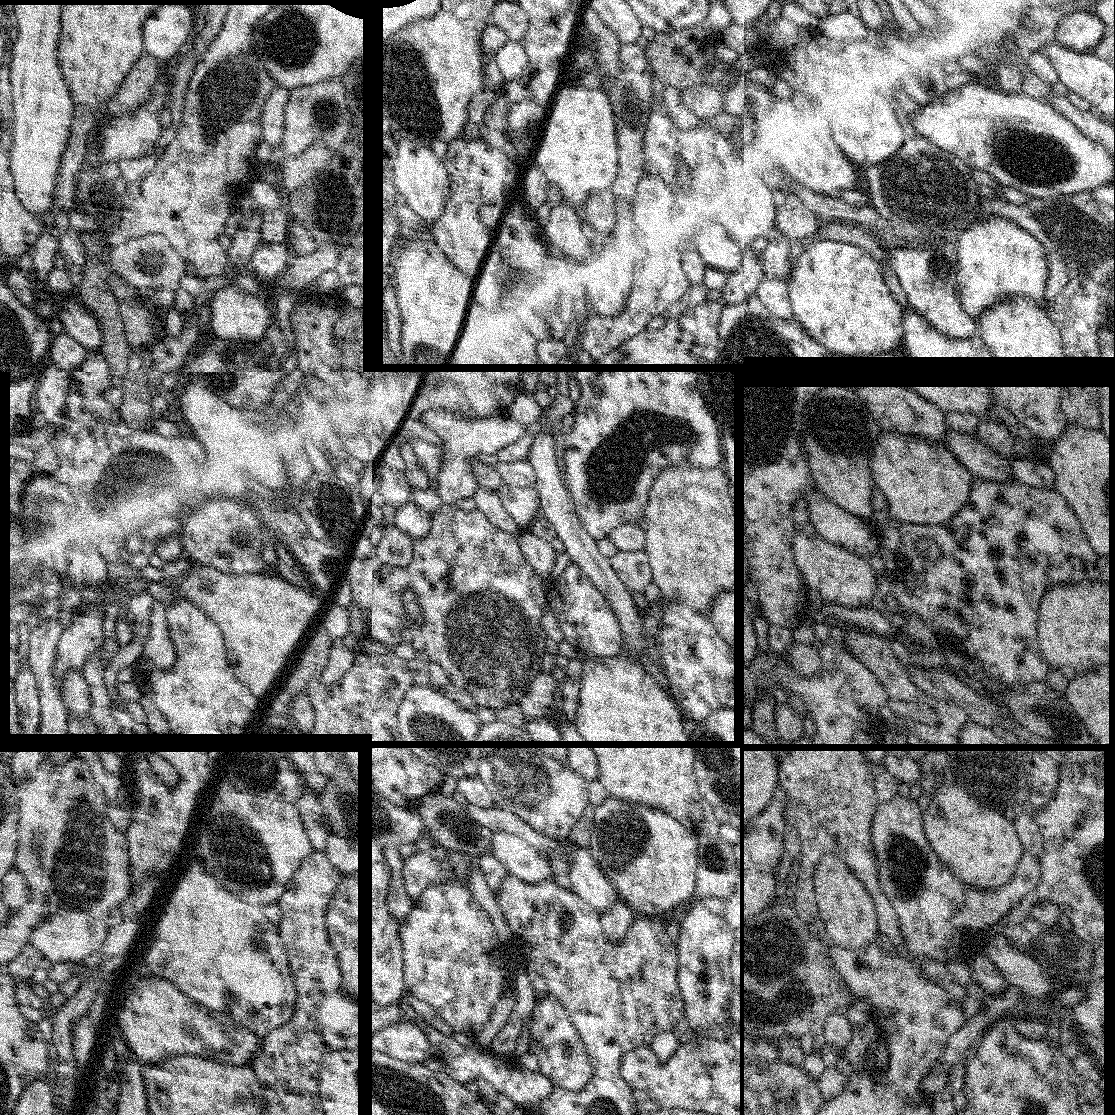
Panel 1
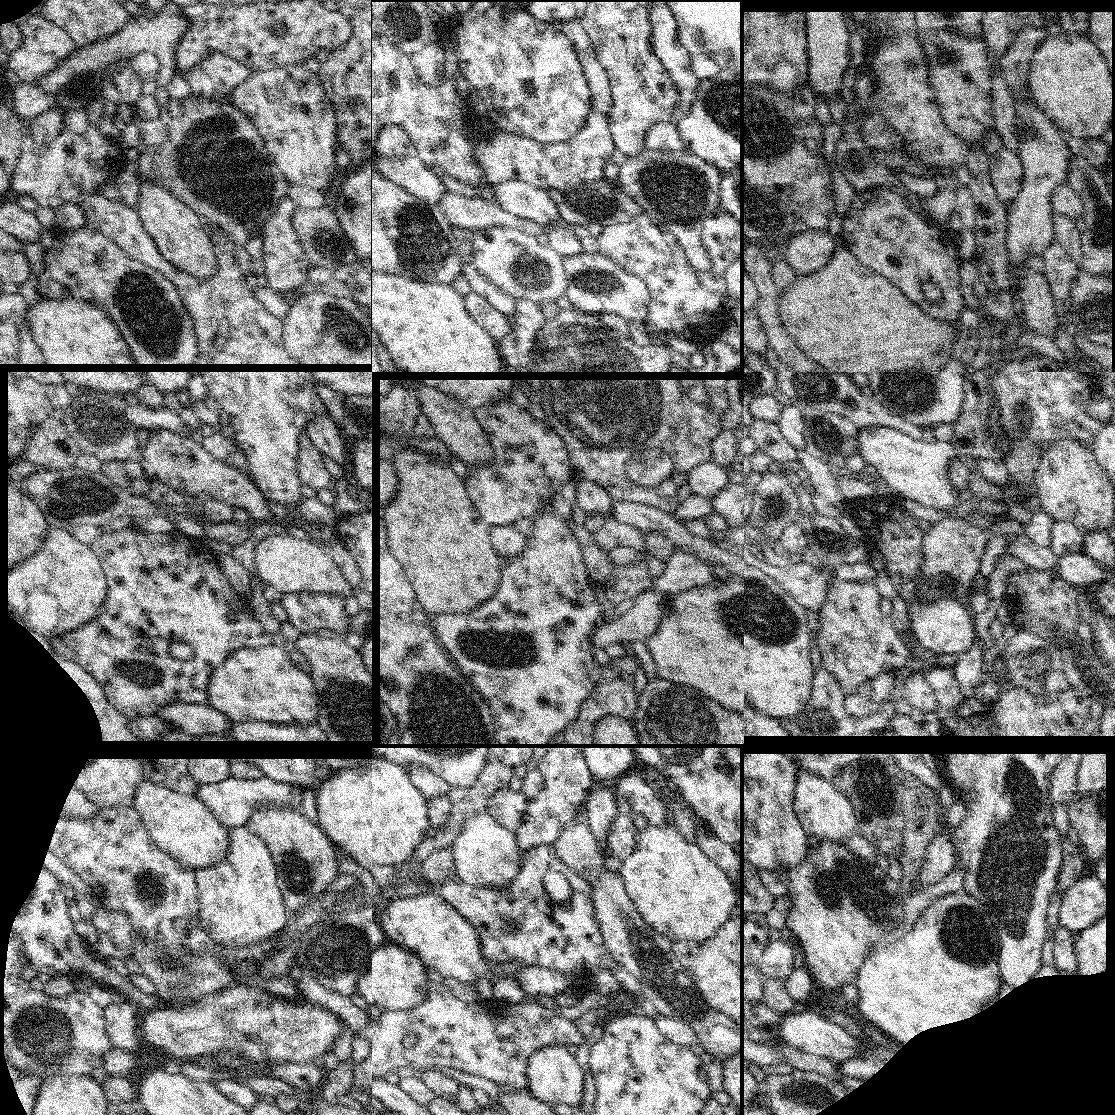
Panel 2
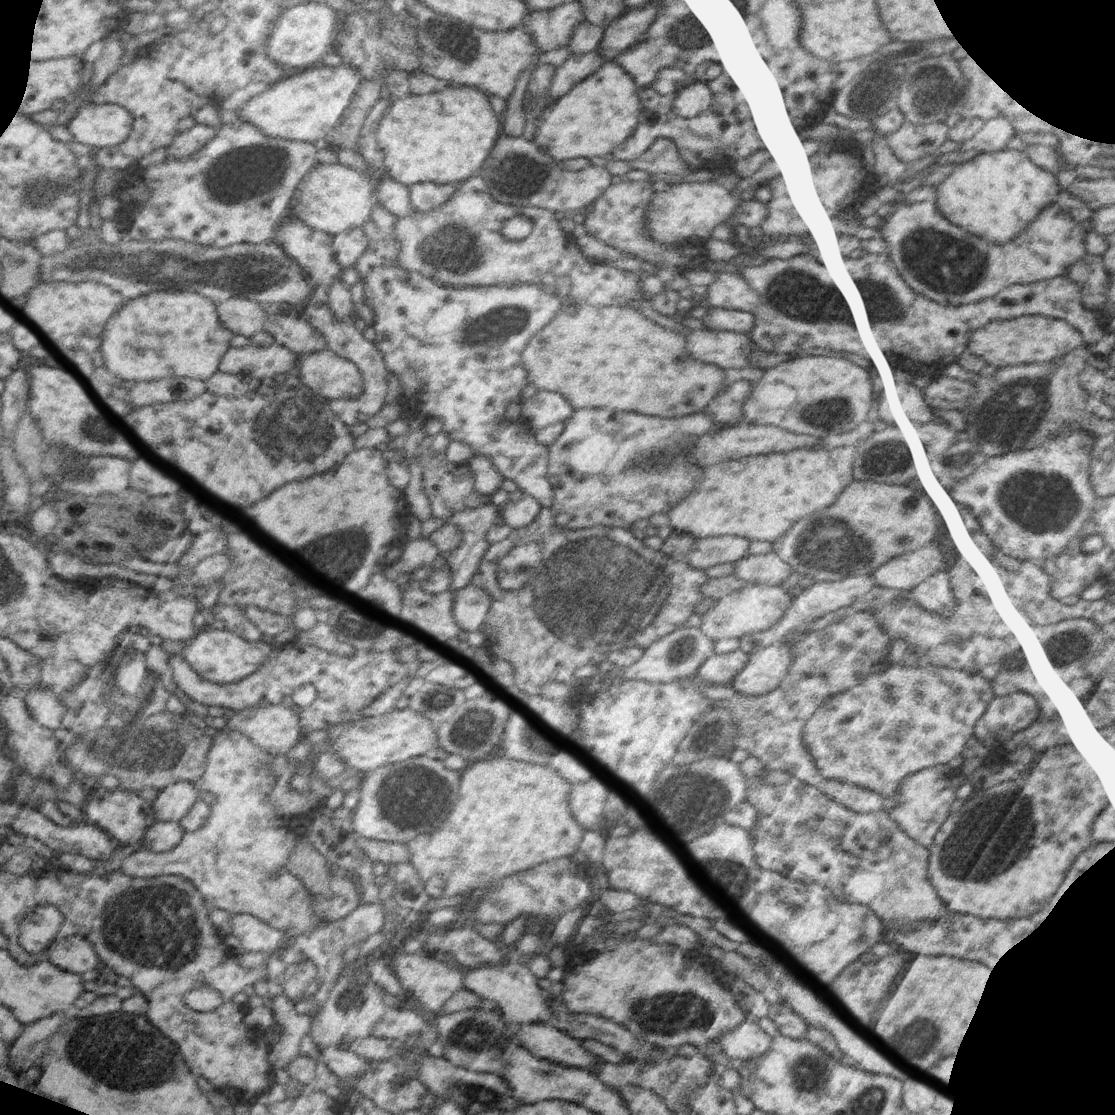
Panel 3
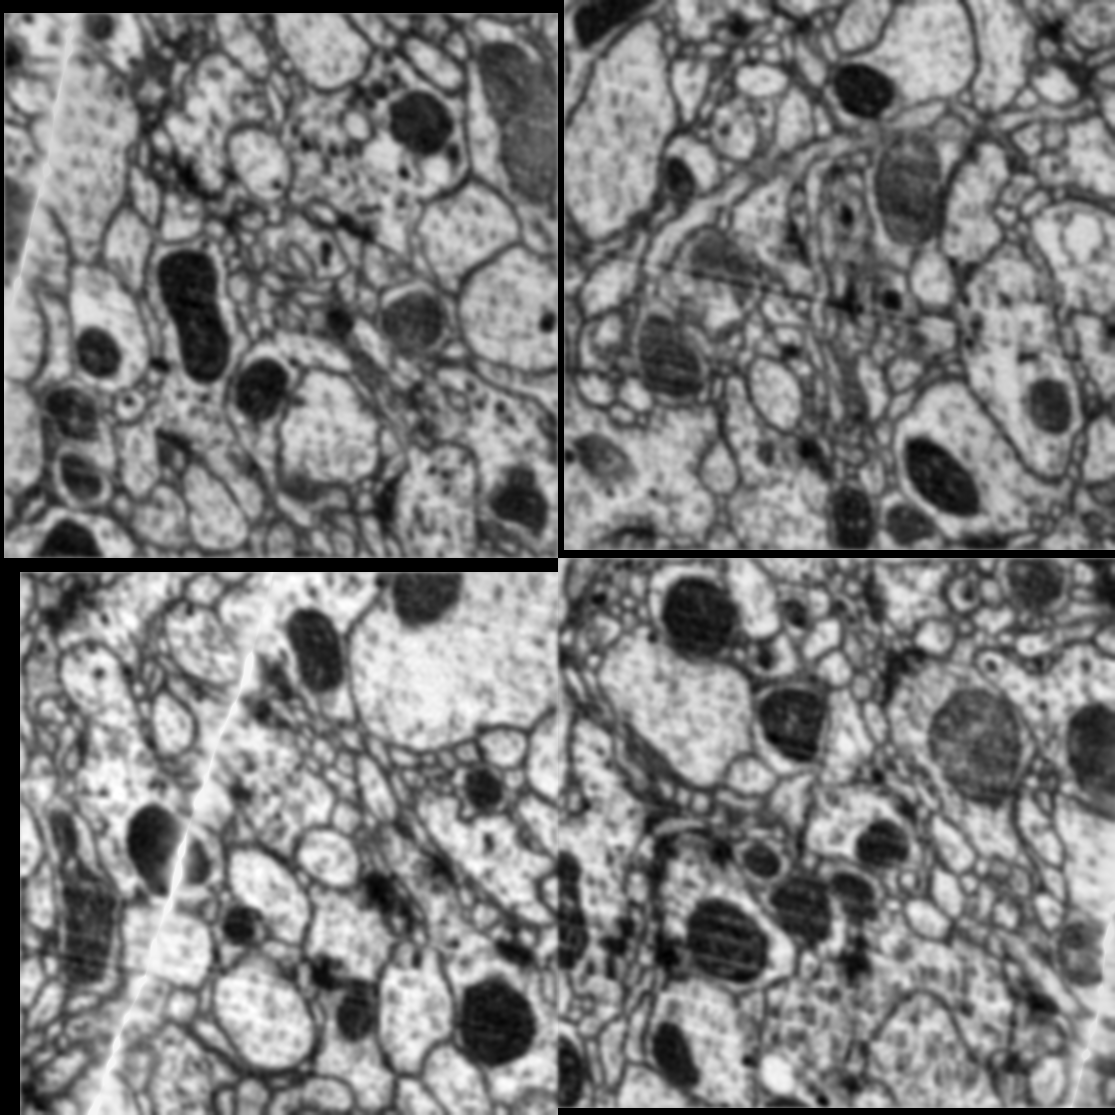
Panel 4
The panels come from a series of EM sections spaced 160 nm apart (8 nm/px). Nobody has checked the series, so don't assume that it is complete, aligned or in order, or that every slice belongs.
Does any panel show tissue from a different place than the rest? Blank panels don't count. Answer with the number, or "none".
none

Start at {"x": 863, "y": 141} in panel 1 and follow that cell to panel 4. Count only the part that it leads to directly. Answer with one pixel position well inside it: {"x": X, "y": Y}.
{"x": 332, "y": 859}

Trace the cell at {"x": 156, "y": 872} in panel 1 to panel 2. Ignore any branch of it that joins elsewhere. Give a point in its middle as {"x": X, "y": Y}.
{"x": 881, "y": 229}

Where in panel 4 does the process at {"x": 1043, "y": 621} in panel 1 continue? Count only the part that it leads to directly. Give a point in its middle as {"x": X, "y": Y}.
{"x": 471, "y": 227}

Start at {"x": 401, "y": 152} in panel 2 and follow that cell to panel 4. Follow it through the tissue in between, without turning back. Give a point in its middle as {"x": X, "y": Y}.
{"x": 1046, "y": 1078}

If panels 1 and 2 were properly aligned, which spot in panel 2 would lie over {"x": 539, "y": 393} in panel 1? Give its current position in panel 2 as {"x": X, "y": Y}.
{"x": 634, "y": 645}

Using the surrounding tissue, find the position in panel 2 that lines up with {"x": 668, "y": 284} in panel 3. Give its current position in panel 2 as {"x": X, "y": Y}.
{"x": 345, "y": 523}

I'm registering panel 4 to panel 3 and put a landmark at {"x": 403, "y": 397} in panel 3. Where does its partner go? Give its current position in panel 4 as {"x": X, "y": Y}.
{"x": 1111, "y": 499}

